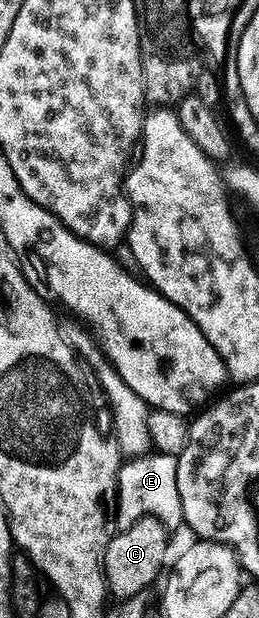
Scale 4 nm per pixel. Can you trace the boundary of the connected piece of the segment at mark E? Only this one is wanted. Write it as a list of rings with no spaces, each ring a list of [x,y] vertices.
[[[149,453],[127,460],[118,473],[118,501],[115,509],[115,528],[127,529],[143,516],[160,518],[167,530],[181,528],[184,523],[179,488],[176,487],[178,458]]]

